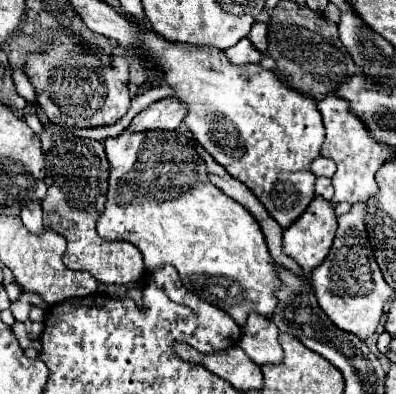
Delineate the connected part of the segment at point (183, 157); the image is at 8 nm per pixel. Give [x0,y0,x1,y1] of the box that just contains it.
[96,129,278,327]

